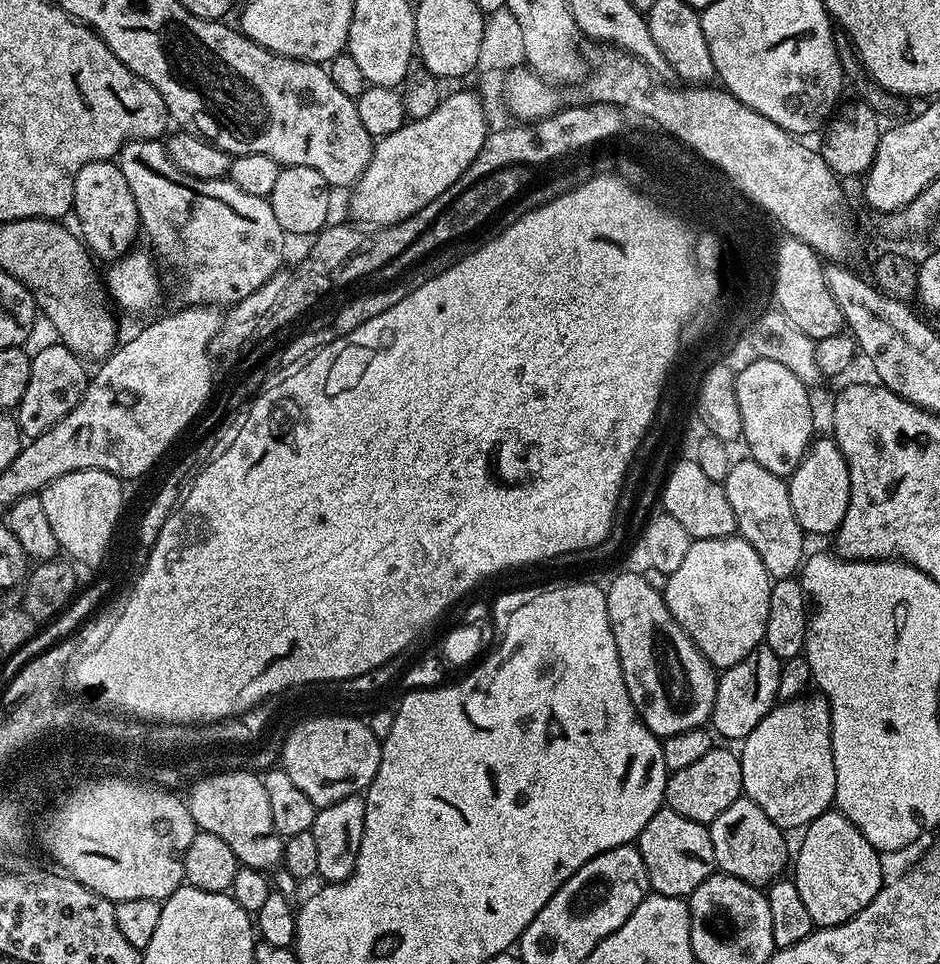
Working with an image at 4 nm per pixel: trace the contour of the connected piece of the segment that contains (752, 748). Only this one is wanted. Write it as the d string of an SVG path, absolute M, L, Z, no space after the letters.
M805 694L794 700L777 703L768 711L766 718L762 718L762 722L750 730L750 734L739 745L738 755L742 766L743 795L750 797L782 830L803 830L810 822L814 822L814 818L833 807L836 775L832 749L832 715L826 697Z

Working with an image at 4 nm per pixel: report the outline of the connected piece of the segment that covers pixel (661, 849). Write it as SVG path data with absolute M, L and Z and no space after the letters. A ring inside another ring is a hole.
M666 806L658 809L654 818L646 822L638 847L642 862L646 862L649 889L658 896L687 898L717 871L714 842L710 842L707 827L690 818L682 818L682 814Z

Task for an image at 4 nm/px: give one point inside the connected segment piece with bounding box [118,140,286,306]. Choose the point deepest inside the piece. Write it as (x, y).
(226, 243)

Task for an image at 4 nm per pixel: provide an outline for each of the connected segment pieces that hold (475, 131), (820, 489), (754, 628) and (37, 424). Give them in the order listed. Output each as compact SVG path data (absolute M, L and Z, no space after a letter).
M475 91L452 92L449 96L447 93L432 114L418 119L409 119L401 128L394 130L394 134L386 134L375 141L372 157L366 170L356 179L355 184L350 189L350 195L352 195L351 219L361 226L380 227L386 224L397 224L414 214L418 214L418 210L422 210L422 206L430 206L430 202L434 202L434 198L438 198L438 194L446 194L446 190L450 190L450 186L454 186L454 182L458 182L458 178L462 178L462 173L468 169L470 162L474 162L474 158L478 158L478 150L482 150L482 142L486 142L489 131L487 114L484 112L484 102Z
M813 439L812 447L802 458L802 462L787 477L788 489L790 490L790 506L794 509L794 518L798 518L798 526L806 534L812 532L816 536L831 537L840 529L842 518L846 518L846 506L850 506L850 470L846 466L846 458L842 450L836 444L835 439Z
M739 535L709 540L692 540L686 551L686 558L678 570L666 576L663 594L670 614L682 626L682 630L698 646L700 653L711 662L712 667L723 670L742 662L750 650L764 643L766 622L770 614L770 590L773 579L768 575L762 558Z
M59 342L48 344L37 352L33 351L31 360L30 380L14 409L15 422L24 438L46 434L46 430L62 422L62 418L66 418L66 414L70 414L70 410L74 410L74 406L78 406L78 402L84 397L90 379L89 369L84 369L85 361Z

